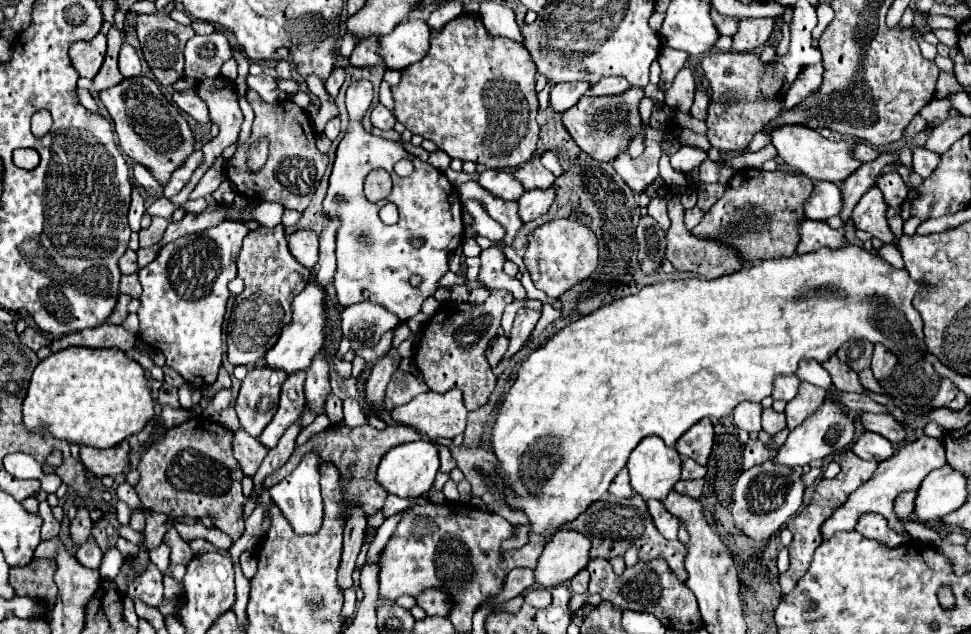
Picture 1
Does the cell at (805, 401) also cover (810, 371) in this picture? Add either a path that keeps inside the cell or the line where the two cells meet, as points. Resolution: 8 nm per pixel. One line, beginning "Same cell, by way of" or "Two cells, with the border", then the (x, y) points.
Two cells, with the border (803, 382), (812, 385), (817, 385), (818, 387), (823, 387), (824, 389), (827, 389), (831, 392)

